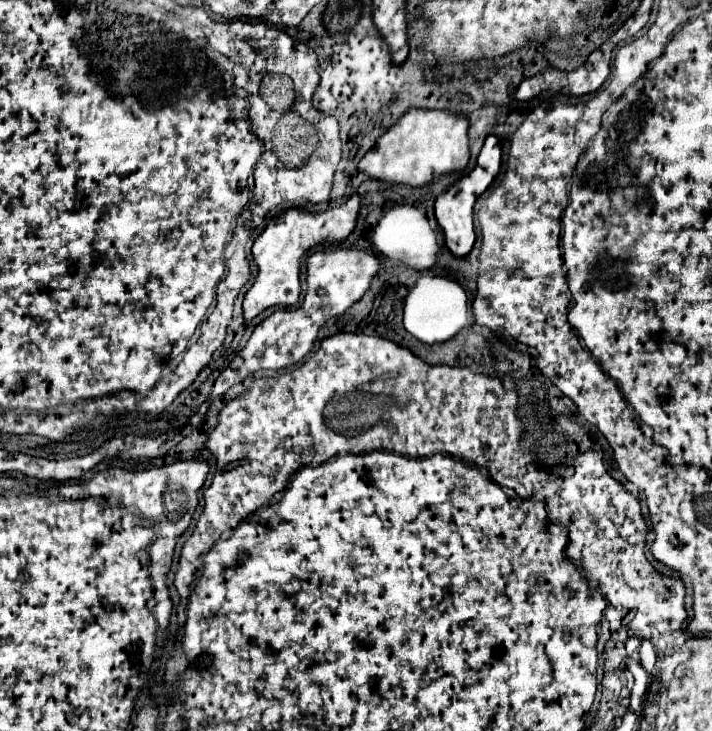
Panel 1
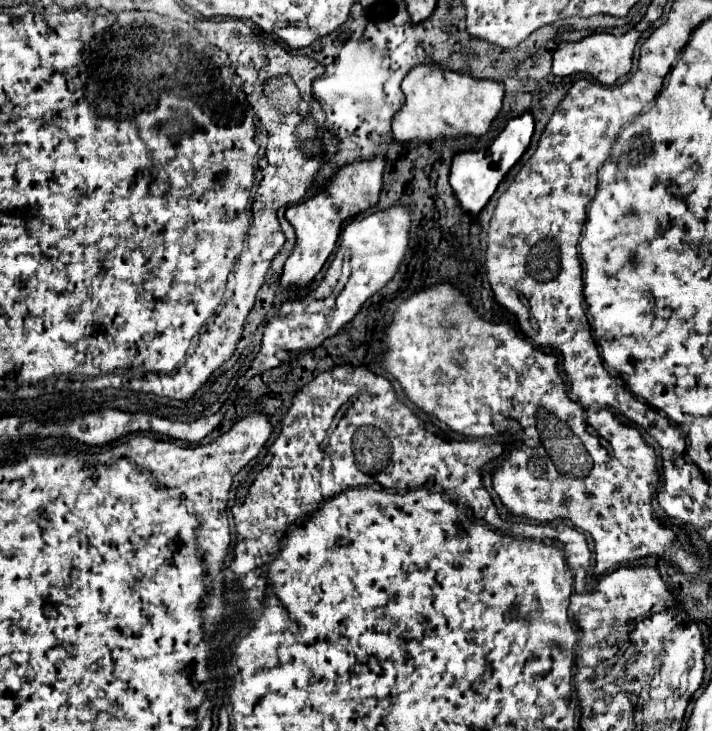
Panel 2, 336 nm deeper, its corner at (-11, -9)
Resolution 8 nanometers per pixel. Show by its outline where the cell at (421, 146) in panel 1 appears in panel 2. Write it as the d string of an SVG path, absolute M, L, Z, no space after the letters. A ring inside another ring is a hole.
M416 66L404 80L402 92L406 94L406 104L394 116L392 132L394 142L436 142L446 138L466 138L484 136L498 116L504 98L504 86L494 80L474 80L464 74L448 72L438 66Z

